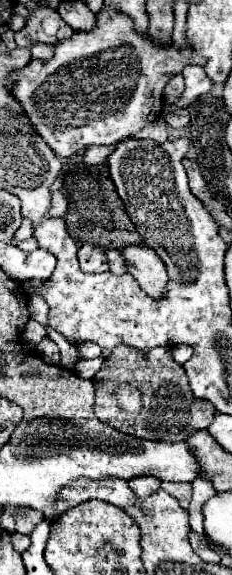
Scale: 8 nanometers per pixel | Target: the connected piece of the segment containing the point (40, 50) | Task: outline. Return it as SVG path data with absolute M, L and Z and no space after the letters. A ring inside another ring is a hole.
M38 43L31 48L32 59L48 60L53 53L54 45Z

